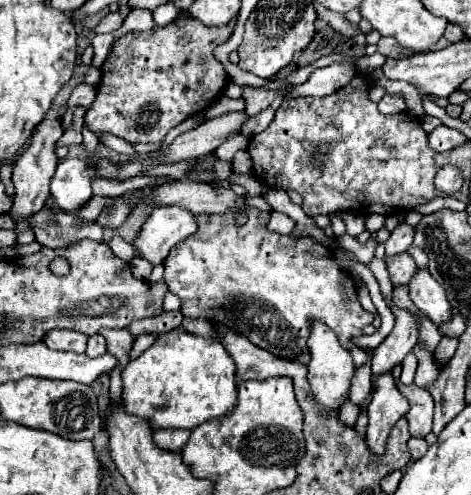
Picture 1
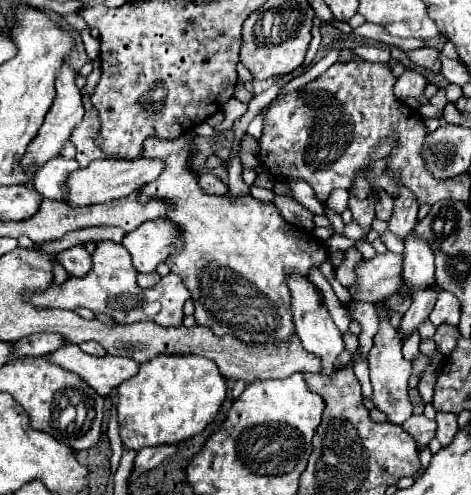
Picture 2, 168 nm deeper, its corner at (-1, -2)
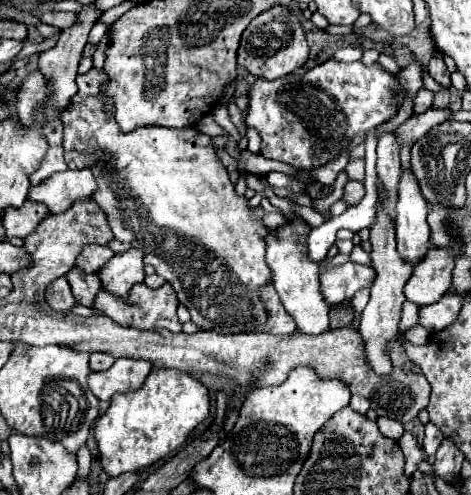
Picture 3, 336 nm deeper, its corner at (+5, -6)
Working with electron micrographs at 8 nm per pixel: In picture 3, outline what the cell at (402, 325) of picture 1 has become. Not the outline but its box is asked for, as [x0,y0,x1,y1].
[405,250,453,306]

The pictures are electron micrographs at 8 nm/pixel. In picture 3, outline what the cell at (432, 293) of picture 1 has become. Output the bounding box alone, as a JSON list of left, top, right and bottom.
[397,170,429,264]

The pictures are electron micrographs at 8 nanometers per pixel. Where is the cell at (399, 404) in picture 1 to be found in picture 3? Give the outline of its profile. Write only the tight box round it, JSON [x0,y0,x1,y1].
[359,180,413,374]

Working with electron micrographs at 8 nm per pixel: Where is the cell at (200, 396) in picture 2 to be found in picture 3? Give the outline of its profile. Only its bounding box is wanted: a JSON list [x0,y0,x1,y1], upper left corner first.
[95,368,209,476]

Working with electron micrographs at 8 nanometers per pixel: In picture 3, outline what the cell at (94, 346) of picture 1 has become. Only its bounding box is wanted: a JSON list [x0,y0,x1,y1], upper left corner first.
[91,352,115,372]

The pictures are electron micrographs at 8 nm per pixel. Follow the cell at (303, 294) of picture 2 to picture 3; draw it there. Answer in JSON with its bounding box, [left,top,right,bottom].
[265,214,329,334]

